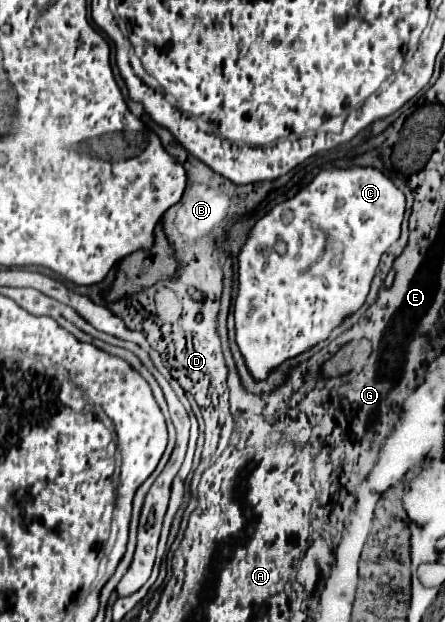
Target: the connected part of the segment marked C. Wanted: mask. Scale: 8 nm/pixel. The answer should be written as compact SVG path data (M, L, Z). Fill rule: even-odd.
M370 166L334 170L328 168L318 172L310 184L298 190L296 196L276 204L250 228L250 234L238 254L238 294L234 302L234 324L236 344L244 356L248 372L256 382L264 382L266 376L282 362L292 360L324 342L334 328L338 328L348 316L364 306L382 254L400 238L404 212L404 192L380 170ZM304 226L318 226L322 230L313 230L313 237L311 234L310 238L302 236L300 247L300 230ZM323 230L328 230L328 234L334 234L334 238L344 244L342 258L336 266L331 266L333 253L327 251L327 235ZM298 254L308 272L298 270Z

